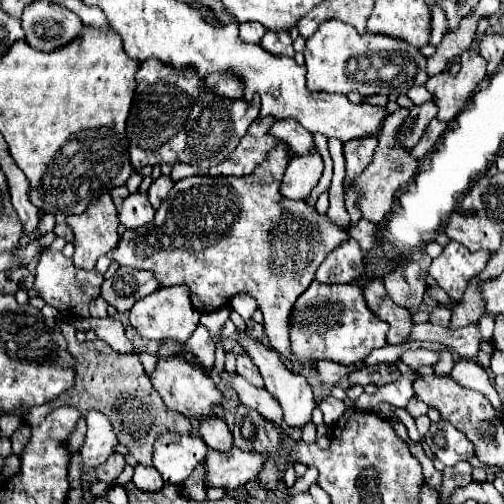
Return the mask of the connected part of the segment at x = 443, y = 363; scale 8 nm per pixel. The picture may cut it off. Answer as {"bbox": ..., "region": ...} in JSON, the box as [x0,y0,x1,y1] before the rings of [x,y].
{"bbox":[433,350,453,376],"region":[[[439,350],[437,354],[439,354],[439,360],[437,360],[437,366],[433,366],[433,370],[437,374],[441,374],[441,376],[447,376],[451,372],[451,368],[453,368],[453,356],[447,350]]]}

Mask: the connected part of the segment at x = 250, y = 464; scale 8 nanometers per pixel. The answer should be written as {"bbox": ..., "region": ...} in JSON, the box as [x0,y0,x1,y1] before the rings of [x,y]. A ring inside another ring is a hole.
{"bbox":[205,450,265,492],"region":[[[209,450],[205,458],[205,488],[223,488],[227,492],[237,490],[249,480],[255,480],[257,470],[261,470],[265,462],[265,454],[249,454],[243,450],[229,450],[229,454],[221,454],[217,450]]]}

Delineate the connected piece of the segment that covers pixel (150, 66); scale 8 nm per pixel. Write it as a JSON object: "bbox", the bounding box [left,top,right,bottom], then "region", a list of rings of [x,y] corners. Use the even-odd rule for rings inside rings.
{"bbox":[127,62,257,170],"region":[[[143,62],[137,76],[135,98],[127,120],[129,154],[135,170],[155,164],[195,164],[201,168],[215,166],[229,158],[249,124],[257,118],[257,106],[211,94],[197,74],[173,70],[161,62]]]}

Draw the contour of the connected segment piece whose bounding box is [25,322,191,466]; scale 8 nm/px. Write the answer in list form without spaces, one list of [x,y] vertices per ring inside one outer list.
[[[59,322],[65,338],[69,340],[69,352],[77,358],[75,366],[75,388],[61,394],[55,402],[47,402],[41,406],[33,406],[29,414],[25,416],[27,424],[37,424],[41,418],[45,418],[53,408],[59,406],[75,406],[81,416],[87,416],[89,410],[103,412],[117,430],[117,438],[121,444],[125,444],[135,460],[143,466],[151,466],[153,458],[153,442],[165,434],[165,432],[177,432],[177,434],[190,434],[191,422],[189,418],[181,414],[173,414],[165,404],[159,392],[153,388],[151,380],[143,372],[141,360],[137,354],[119,354],[115,352],[107,342],[93,340],[79,344],[75,340],[75,328],[67,322]]]

